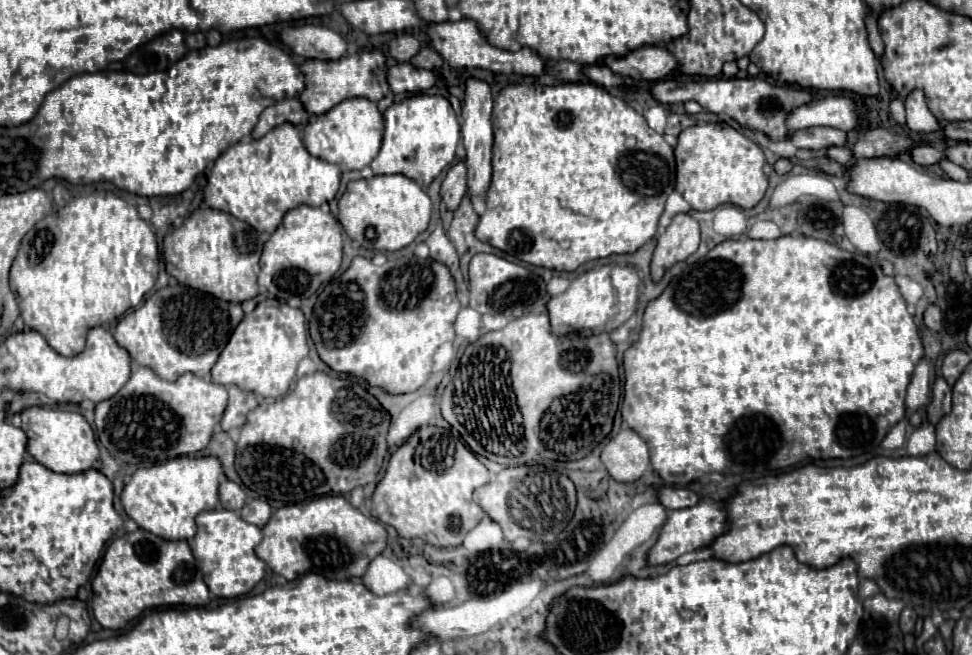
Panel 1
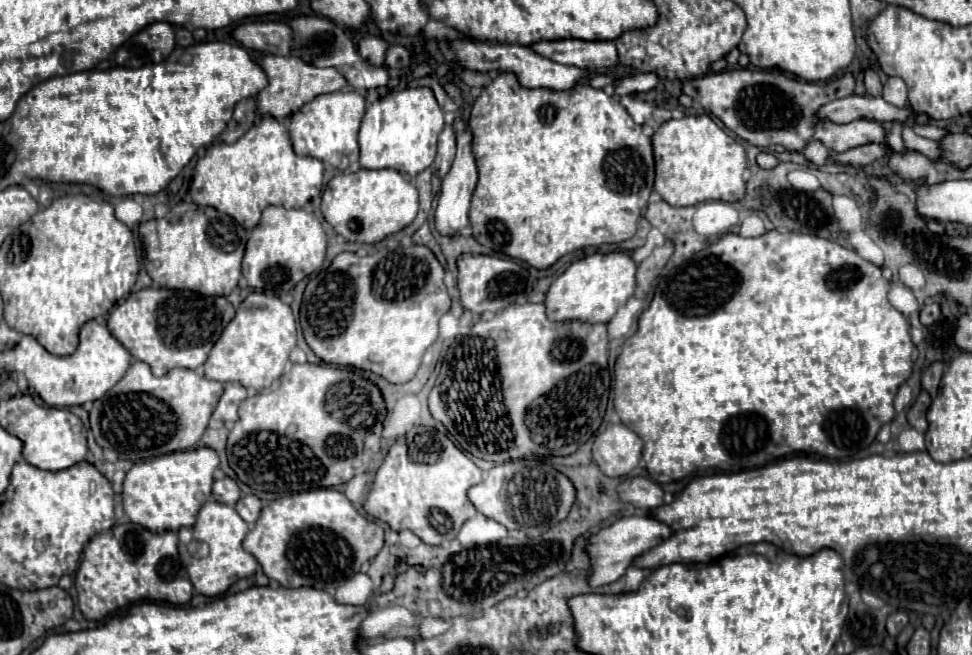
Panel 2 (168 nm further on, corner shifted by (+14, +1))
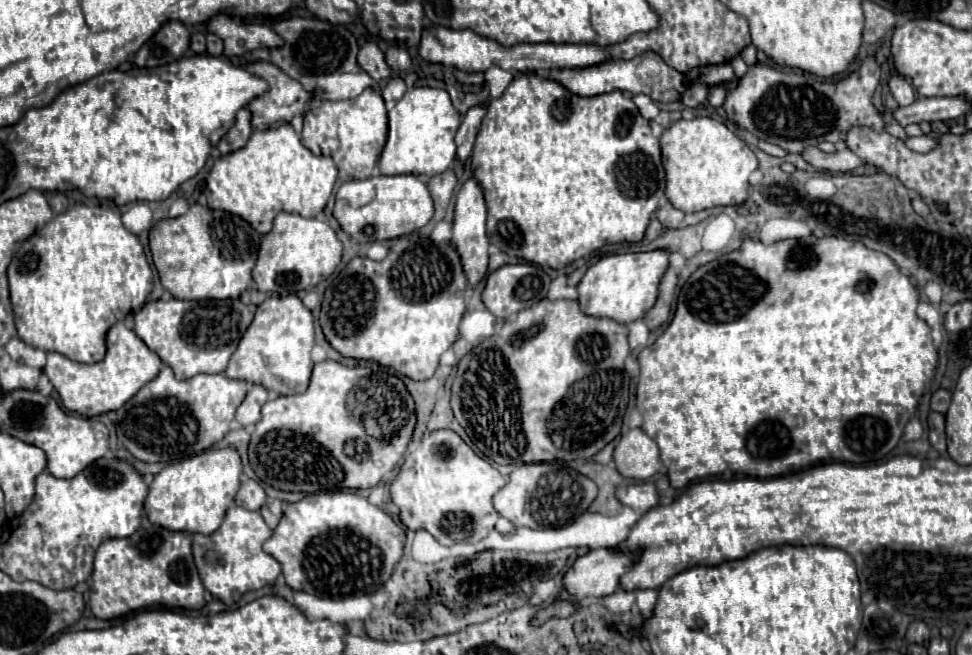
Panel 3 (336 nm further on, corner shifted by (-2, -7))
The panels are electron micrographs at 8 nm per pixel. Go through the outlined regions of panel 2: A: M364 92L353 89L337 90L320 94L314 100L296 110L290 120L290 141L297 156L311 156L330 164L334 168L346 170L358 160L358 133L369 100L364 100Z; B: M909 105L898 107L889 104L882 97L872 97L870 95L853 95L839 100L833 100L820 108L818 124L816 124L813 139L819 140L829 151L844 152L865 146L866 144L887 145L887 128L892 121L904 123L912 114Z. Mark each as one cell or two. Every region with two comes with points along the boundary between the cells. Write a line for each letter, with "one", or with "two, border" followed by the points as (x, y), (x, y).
A: one
B: two, border (820, 120), (829, 118), (836, 123), (847, 123), (854, 119), (865, 117), (884, 124)

